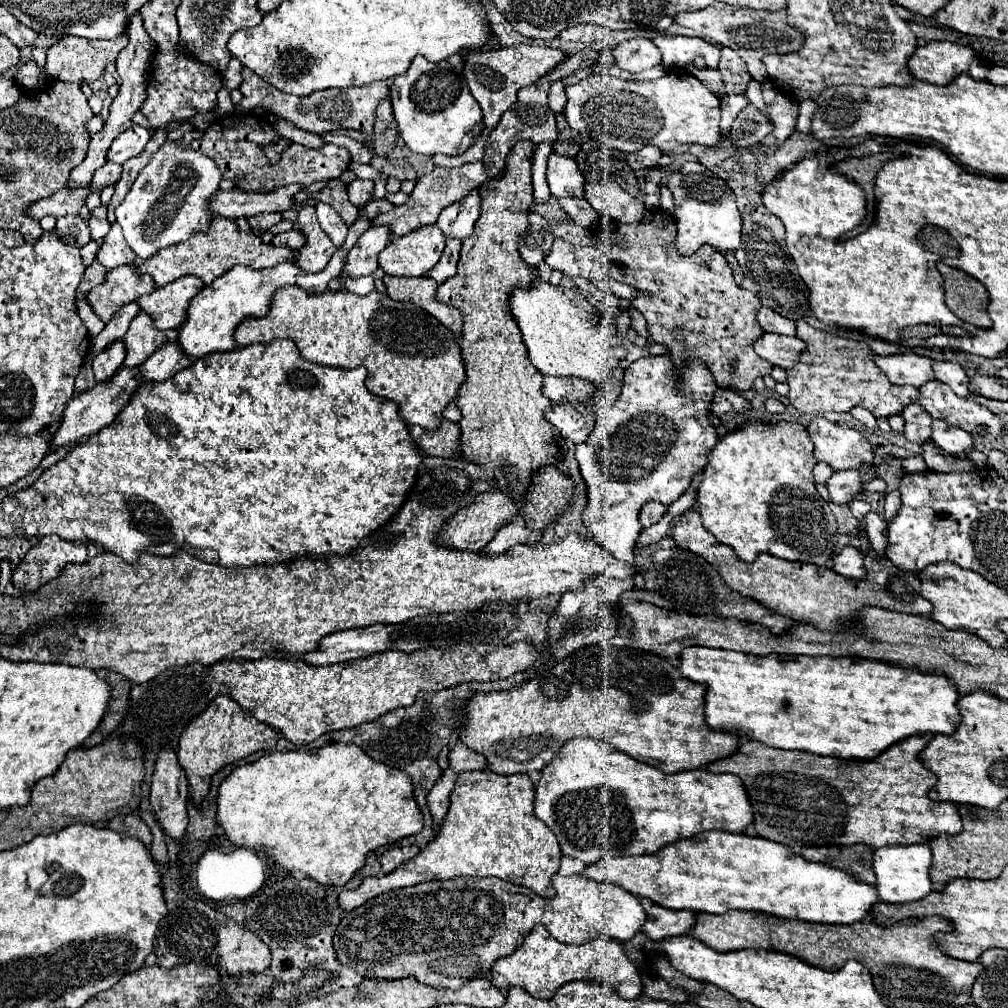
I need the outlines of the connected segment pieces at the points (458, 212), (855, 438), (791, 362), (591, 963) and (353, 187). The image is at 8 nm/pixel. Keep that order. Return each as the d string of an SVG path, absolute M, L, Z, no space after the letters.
M473 190L469 196L465 196L465 200L459 200L457 204L445 208L445 212L441 212L437 220L437 226L445 238L455 238L463 242L469 236L469 232L473 232L473 224L477 222L479 212L479 190Z
M813 418L807 430L815 444L815 458L827 462L833 470L857 468L875 458L867 438L853 428L837 426L827 418Z
M765 332L755 342L755 352L771 362L773 366L779 366L783 370L789 370L797 364L799 354L805 350L805 342L797 336L783 336L783 334L771 334Z
M535 926L527 934L521 948L517 948L511 956L497 960L491 968L491 976L497 988L505 990L511 986L521 986L535 998L553 998L557 988L561 988L563 984L571 980L589 980L589 978L613 984L617 988L617 994L623 998L639 998L643 992L639 970L629 960L619 942L599 936L597 940L591 940L581 946L561 944L547 932L545 926Z
M353 180L347 186L347 194L353 206L365 206L369 200L373 200L373 180Z

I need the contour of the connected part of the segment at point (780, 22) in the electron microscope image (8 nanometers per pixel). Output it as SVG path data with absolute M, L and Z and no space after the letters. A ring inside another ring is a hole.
M717 2L717 4L711 4L703 10L679 12L673 20L679 26L693 28L705 40L711 40L715 44L721 44L721 46L735 50L743 58L743 62L749 68L749 74L755 80L759 78L759 72L763 68L763 64L761 64L763 56L767 56L769 52L781 54L781 52L793 52L797 48L801 48L801 36L797 36L797 30L787 24L785 10L781 10L781 12L757 12L757 10L733 8L729 4Z

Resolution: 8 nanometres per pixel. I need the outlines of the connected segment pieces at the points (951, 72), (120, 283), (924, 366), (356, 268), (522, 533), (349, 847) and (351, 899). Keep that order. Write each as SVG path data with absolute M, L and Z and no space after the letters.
M929 42L913 52L907 66L913 78L945 86L969 70L975 52L953 42Z
M125 264L111 270L101 288L89 292L89 304L93 306L95 314L107 324L111 316L125 304L137 300L143 294L151 294L153 290L155 284L149 274L137 274L137 268L133 264Z
M913 352L895 356L873 356L873 362L893 384L911 384L919 388L921 384L933 380L931 360Z
M371 224L355 242L355 246L351 248L349 256L347 256L347 264L345 264L345 272L351 278L359 278L359 276L369 276L373 274L379 264L377 264L377 256L379 252L391 242L391 230L389 226L375 226Z
M511 522L507 526L501 526L495 534L495 538L483 548L483 552L487 554L501 554L507 552L509 548L517 546L517 544L535 544L541 538L543 532L533 532L529 528L525 528L523 522Z
M331 742L323 748L315 748L315 750L291 750L291 752L273 752L267 756L261 756L257 762L253 764L243 764L237 766L231 776L219 786L219 810L217 810L217 822L219 826L225 828L227 832L227 840L233 842L235 846L243 846L243 848L251 848L251 850L263 850L267 848L269 860L273 860L277 866L289 870L289 872L303 872L307 876L311 876L313 880L321 882L321 884L331 884L331 886L345 886L363 866L365 866L365 858L369 852L377 850L379 846L385 844L393 844L405 836L413 836L419 834L423 830L423 820L421 820L421 810L413 798L413 782L411 776L407 776L405 772L401 772L395 766L383 764L373 760L361 746L357 744L345 744L345 742Z
M479 770L479 772L463 772L457 778L457 784L451 792L451 806L443 820L443 826L437 834L437 838L427 844L415 858L401 864L391 874L365 878L363 884L355 890L343 890L339 900L343 910L353 910L367 900L405 886L413 886L427 880L449 880L455 876L497 876L501 880L527 886L539 896L555 896L555 888L551 886L551 876L559 870L559 842L555 834L533 814L533 802L535 802L535 786L529 780L527 774L511 774L501 776L491 770Z

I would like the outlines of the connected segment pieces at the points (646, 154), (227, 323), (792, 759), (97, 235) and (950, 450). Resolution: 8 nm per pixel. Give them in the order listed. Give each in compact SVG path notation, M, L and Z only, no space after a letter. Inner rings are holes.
M645 146L639 152L631 152L627 154L627 164L631 170L645 170L645 168L653 168L659 164L659 158L663 156L663 152L659 148L653 146Z
M335 252L335 256L329 260L329 264L323 268L323 272L301 272L297 264L293 262L283 262L273 268L263 268L263 270L253 270L249 266L235 266L221 278L217 278L213 284L205 286L191 302L187 308L187 318L185 324L177 328L177 344L179 348L193 358L201 358L211 352L229 352L235 348L233 332L237 324L249 316L267 316L269 304L277 288L281 286L301 286L309 294L323 294L327 290L327 282L331 278L337 278L343 270L345 256Z
M915 736L915 738L907 738L903 742L897 742L893 744L891 748L887 748L881 756L877 756L875 760L843 760L841 758L825 758L825 756L813 756L809 752L797 752L797 750L777 750L777 748L771 748L771 746L765 746L761 742L743 742L739 746L739 750L729 756L729 758L723 758L723 760L715 760L713 764L707 766L709 772L731 772L735 776L739 776L747 788L747 794L749 794L749 800L751 800L751 806L755 810L755 830L759 836L765 836L769 840L775 840L775 842L781 842L781 844L787 844L791 846L795 852L799 852L801 848L805 846L849 846L849 844L867 844L867 846L893 846L893 844L919 844L919 842L927 842L929 838L935 838L939 834L959 834L962 831L962 820L958 812L958 808L955 804L949 802L933 802L927 796L927 792L933 788L935 784L935 776L933 772L929 772L921 760L919 760L919 752L925 748L925 738L921 736Z
M91 218L91 220L89 220L89 228L91 228L91 238L93 238L93 240L97 240L97 242L101 242L101 240L105 238L105 234L109 232L111 224L109 224L107 220Z
M933 420L931 440L951 456L961 456L973 448L973 436L961 428L953 428L943 420Z

